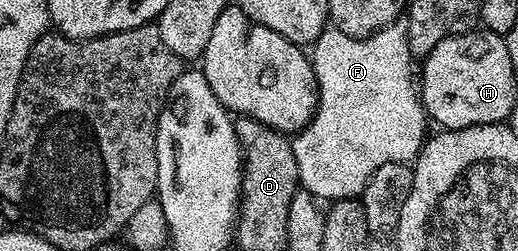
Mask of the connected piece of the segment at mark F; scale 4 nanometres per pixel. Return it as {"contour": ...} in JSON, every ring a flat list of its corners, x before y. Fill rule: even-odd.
{"contour":[[399,18,381,28,376,34,352,38,327,27,312,45,312,63,318,83,318,109,306,127,293,137,298,183,307,192,334,192,334,200,353,200,361,197,367,182,388,162,410,164,418,159,418,151,428,139,428,117,422,106,416,68,412,63,406,21]]}

